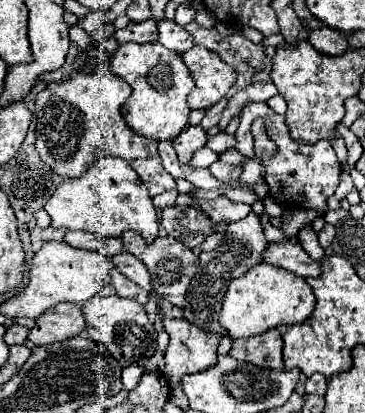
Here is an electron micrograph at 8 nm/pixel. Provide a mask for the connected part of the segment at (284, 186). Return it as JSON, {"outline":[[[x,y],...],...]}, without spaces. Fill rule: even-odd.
{"outline":[[[248,103],[240,111],[240,125],[236,131],[236,151],[240,151],[240,155],[244,159],[258,159],[254,153],[254,141],[252,141],[252,133],[250,133],[250,125],[256,117],[262,117],[266,121],[268,135],[278,145],[278,155],[274,155],[272,159],[262,163],[264,165],[264,181],[268,185],[268,195],[276,203],[280,203],[284,209],[302,207],[302,209],[312,209],[312,211],[318,211],[320,215],[324,215],[328,211],[326,199],[336,191],[338,179],[342,173],[342,165],[338,163],[330,141],[322,139],[314,147],[302,145],[302,143],[290,139],[284,115],[276,115],[266,103]]]}

